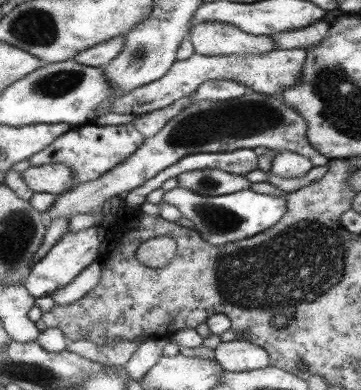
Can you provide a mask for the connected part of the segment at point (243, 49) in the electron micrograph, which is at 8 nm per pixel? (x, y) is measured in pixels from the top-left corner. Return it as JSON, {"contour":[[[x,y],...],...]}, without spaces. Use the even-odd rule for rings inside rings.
{"contour":[[[218,22],[195,24],[189,29],[188,39],[197,55],[206,56],[261,55],[277,48],[271,37],[249,35],[239,27]]]}

